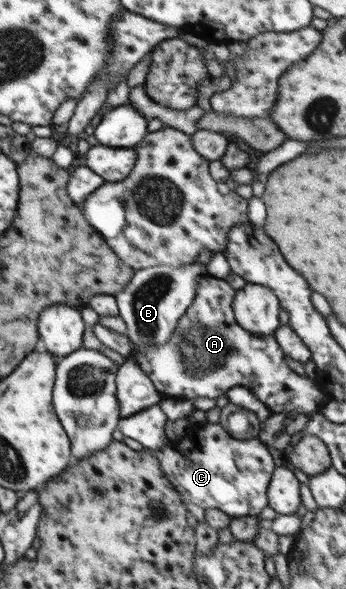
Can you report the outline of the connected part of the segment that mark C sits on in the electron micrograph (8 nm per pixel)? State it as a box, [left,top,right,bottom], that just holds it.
[151,422,276,518]

